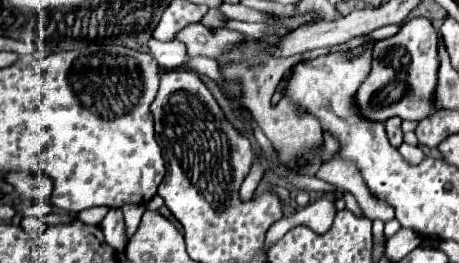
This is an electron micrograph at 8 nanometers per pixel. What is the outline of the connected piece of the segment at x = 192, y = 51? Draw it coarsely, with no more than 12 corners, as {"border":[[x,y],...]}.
{"border":[[190,24],[176,36],[188,56],[216,60],[246,36]]}

